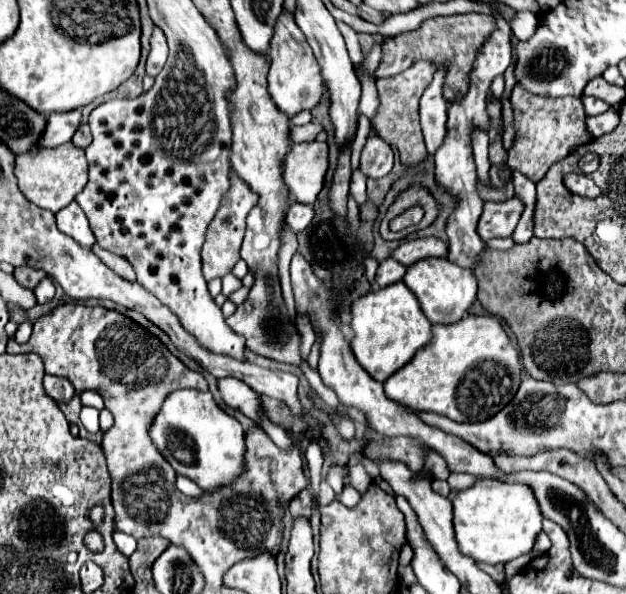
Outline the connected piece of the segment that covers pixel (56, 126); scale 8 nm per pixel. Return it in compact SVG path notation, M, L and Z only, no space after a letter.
M75 109L71 113L51 113L47 129L41 137L43 147L57 147L63 143L69 143L75 131L81 125L81 111Z

